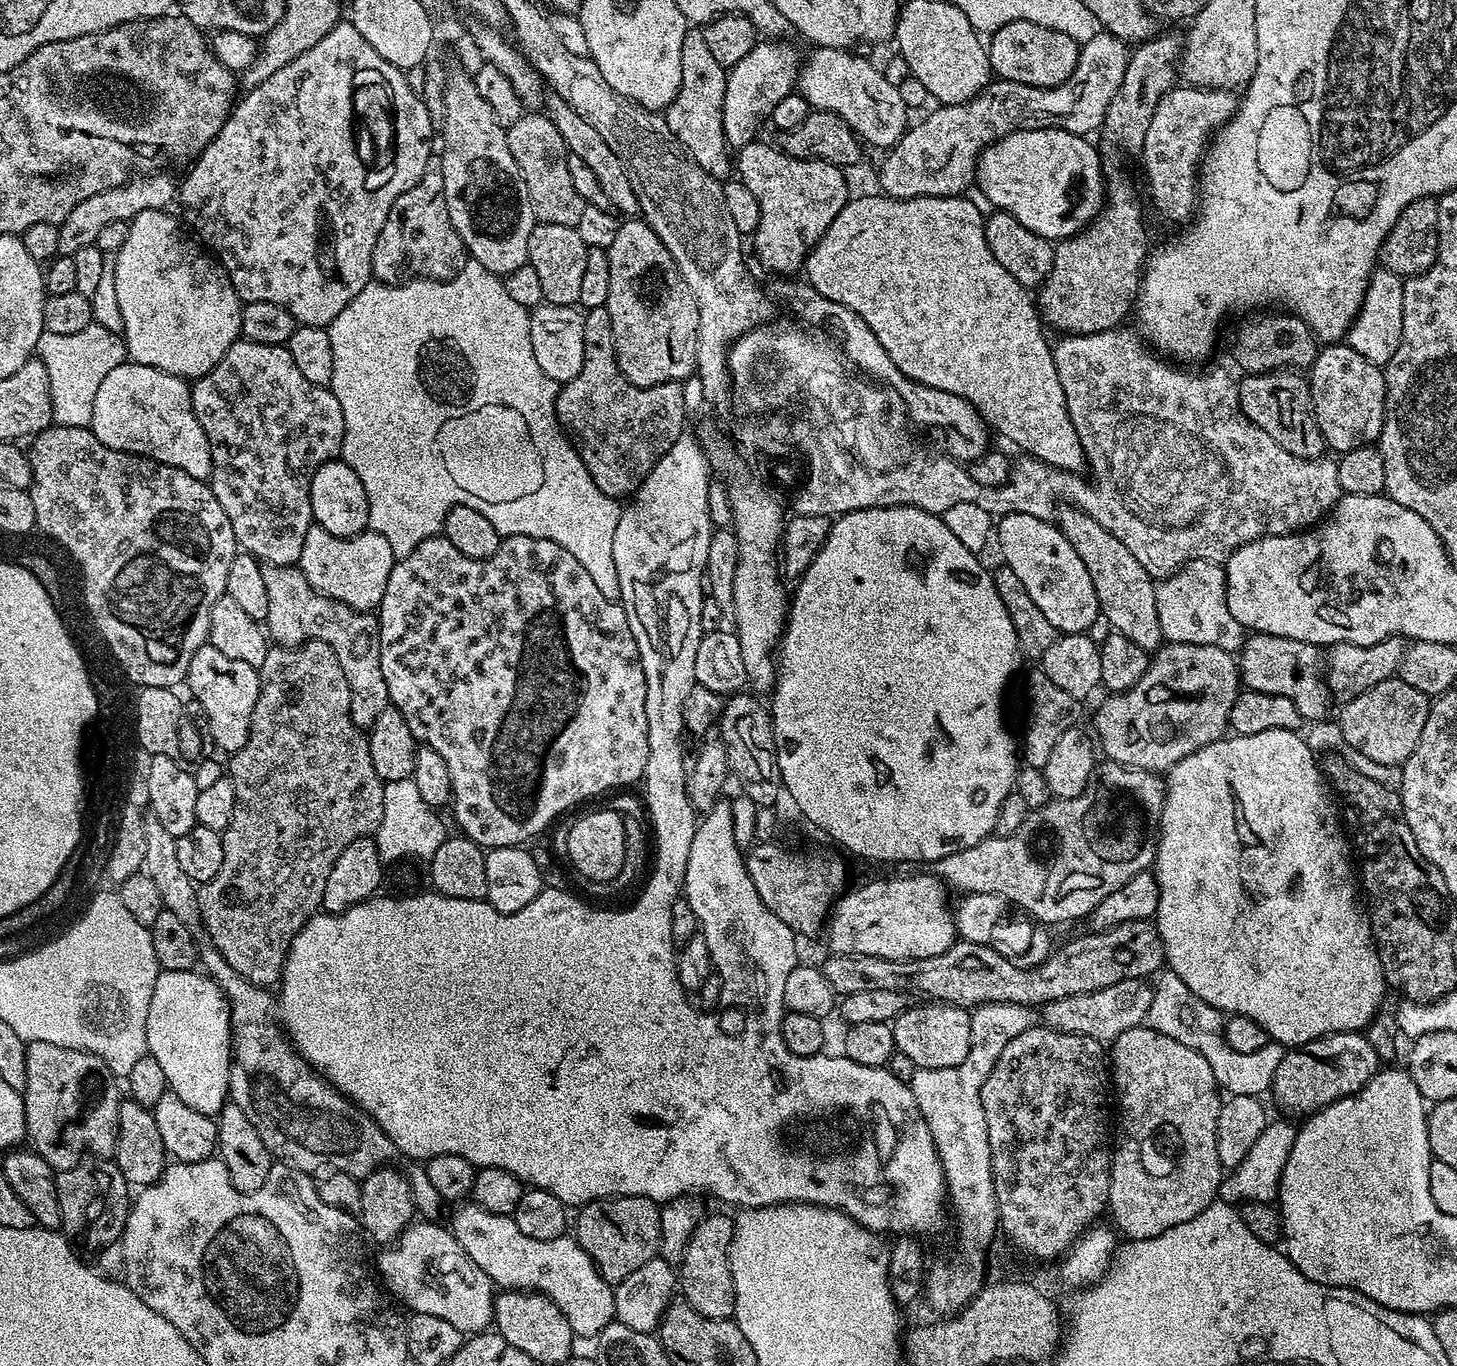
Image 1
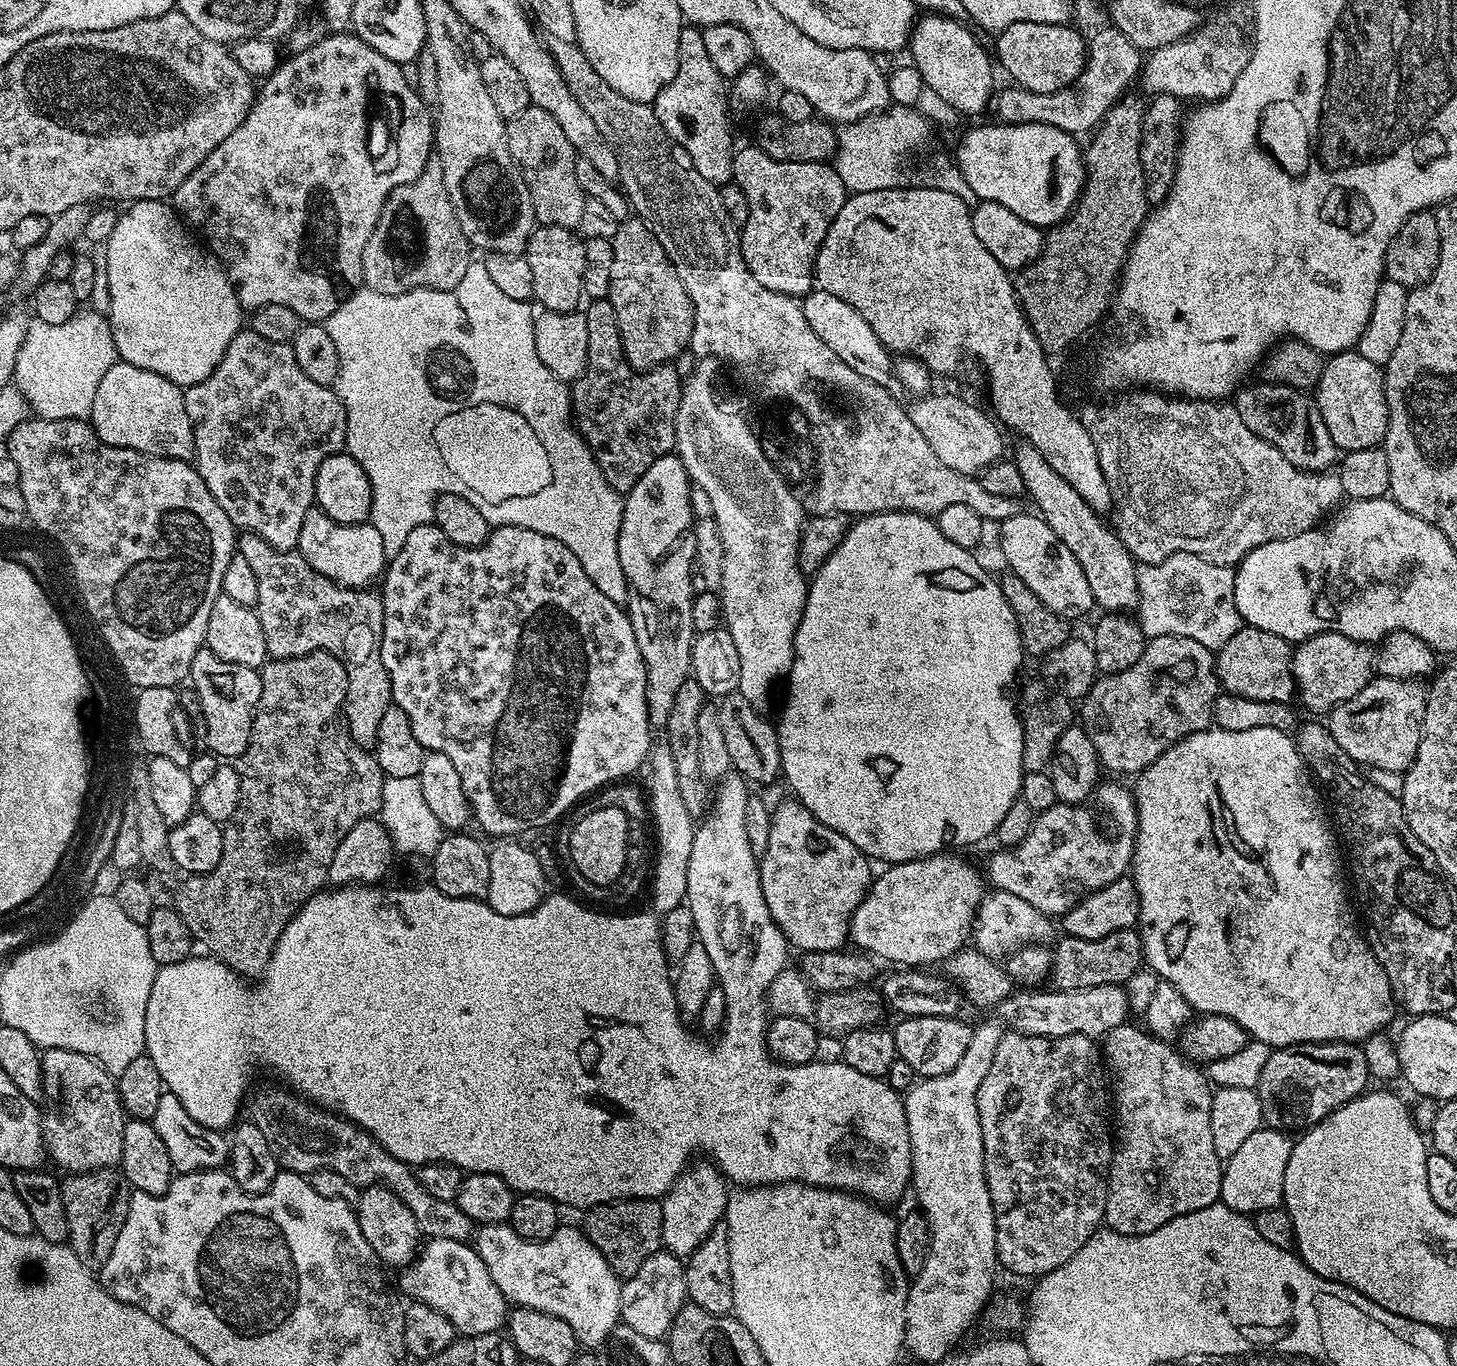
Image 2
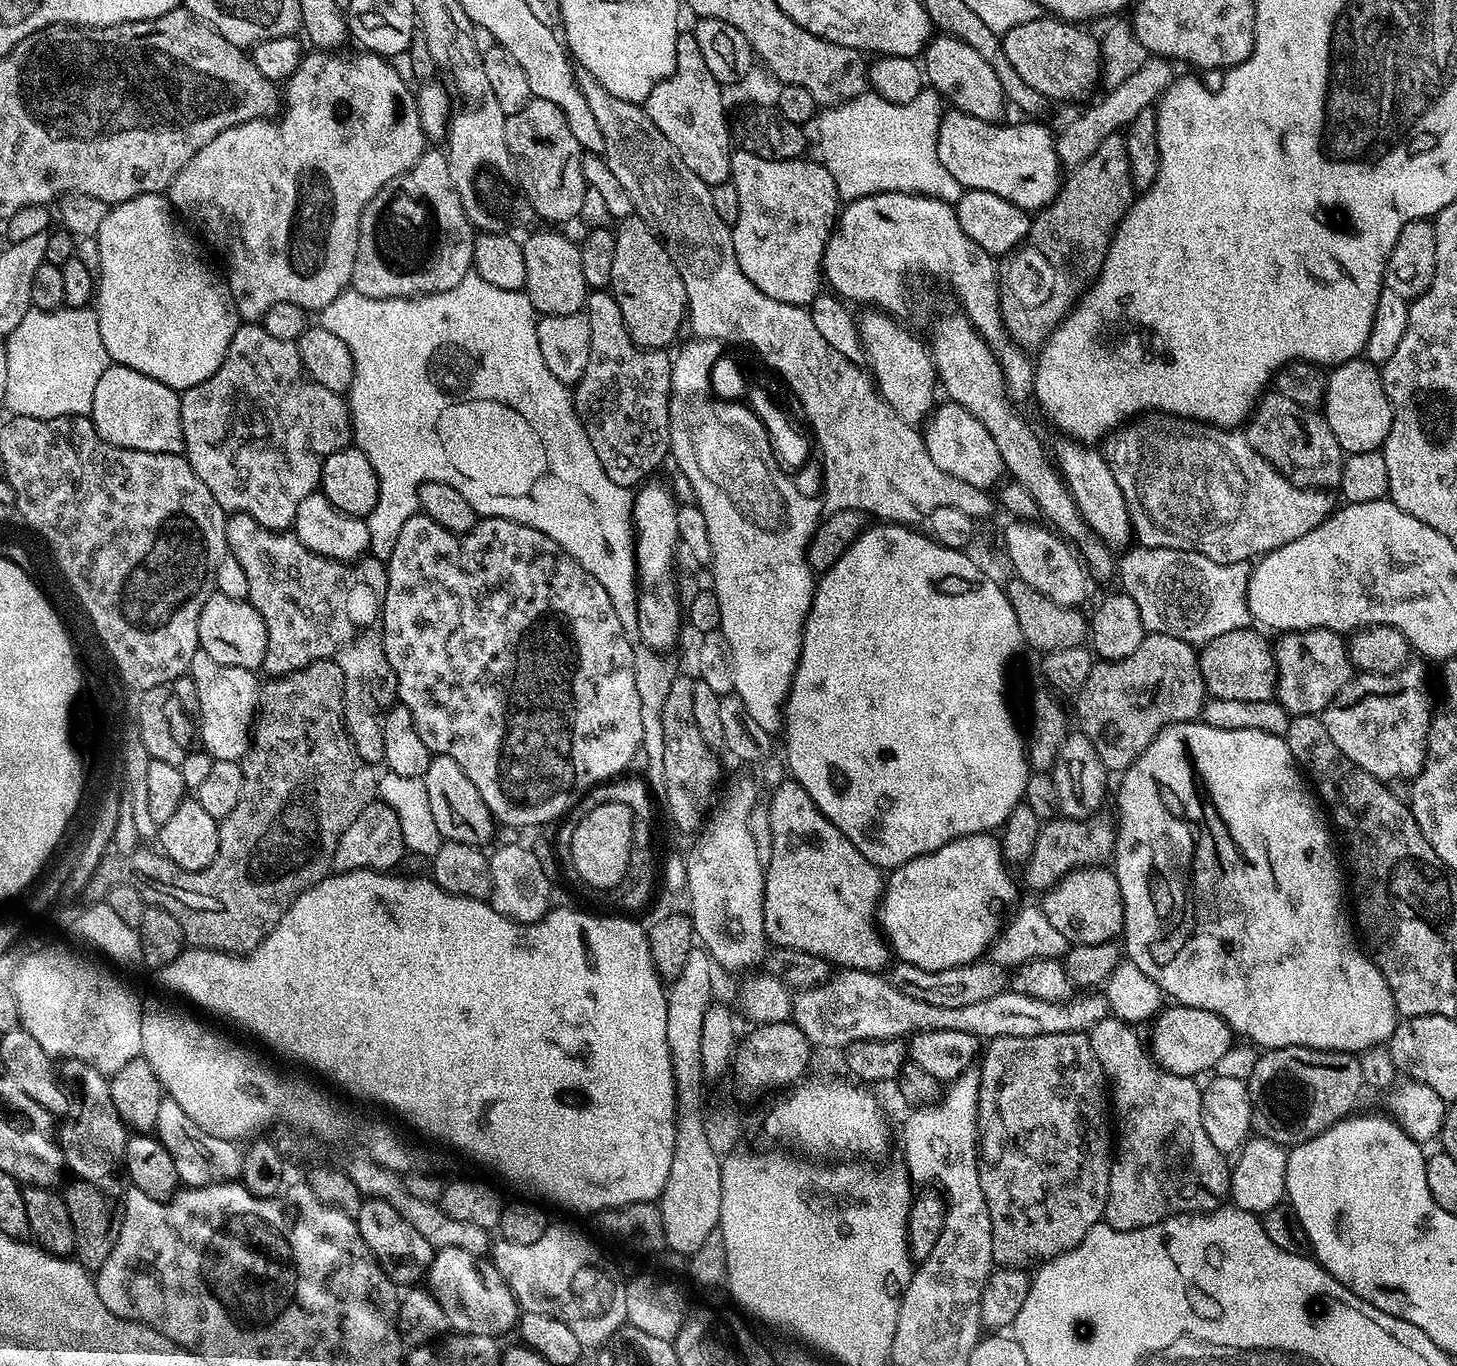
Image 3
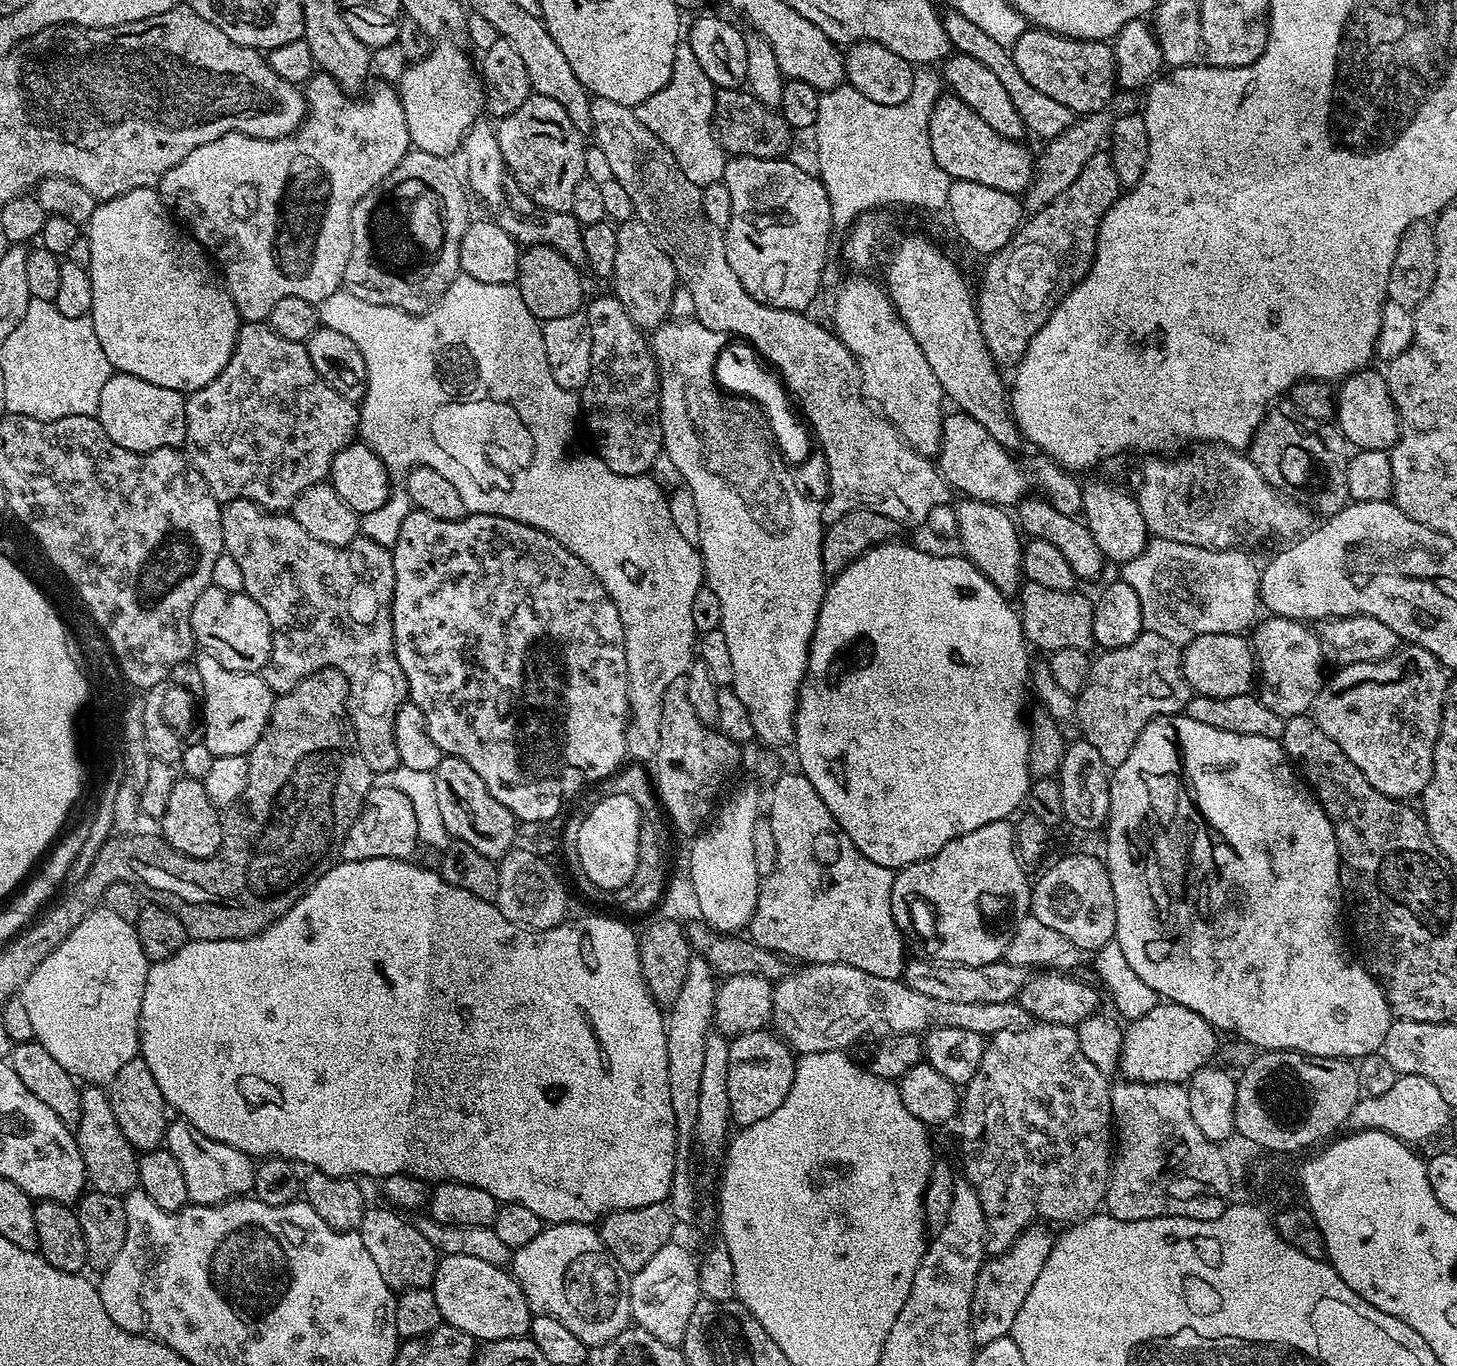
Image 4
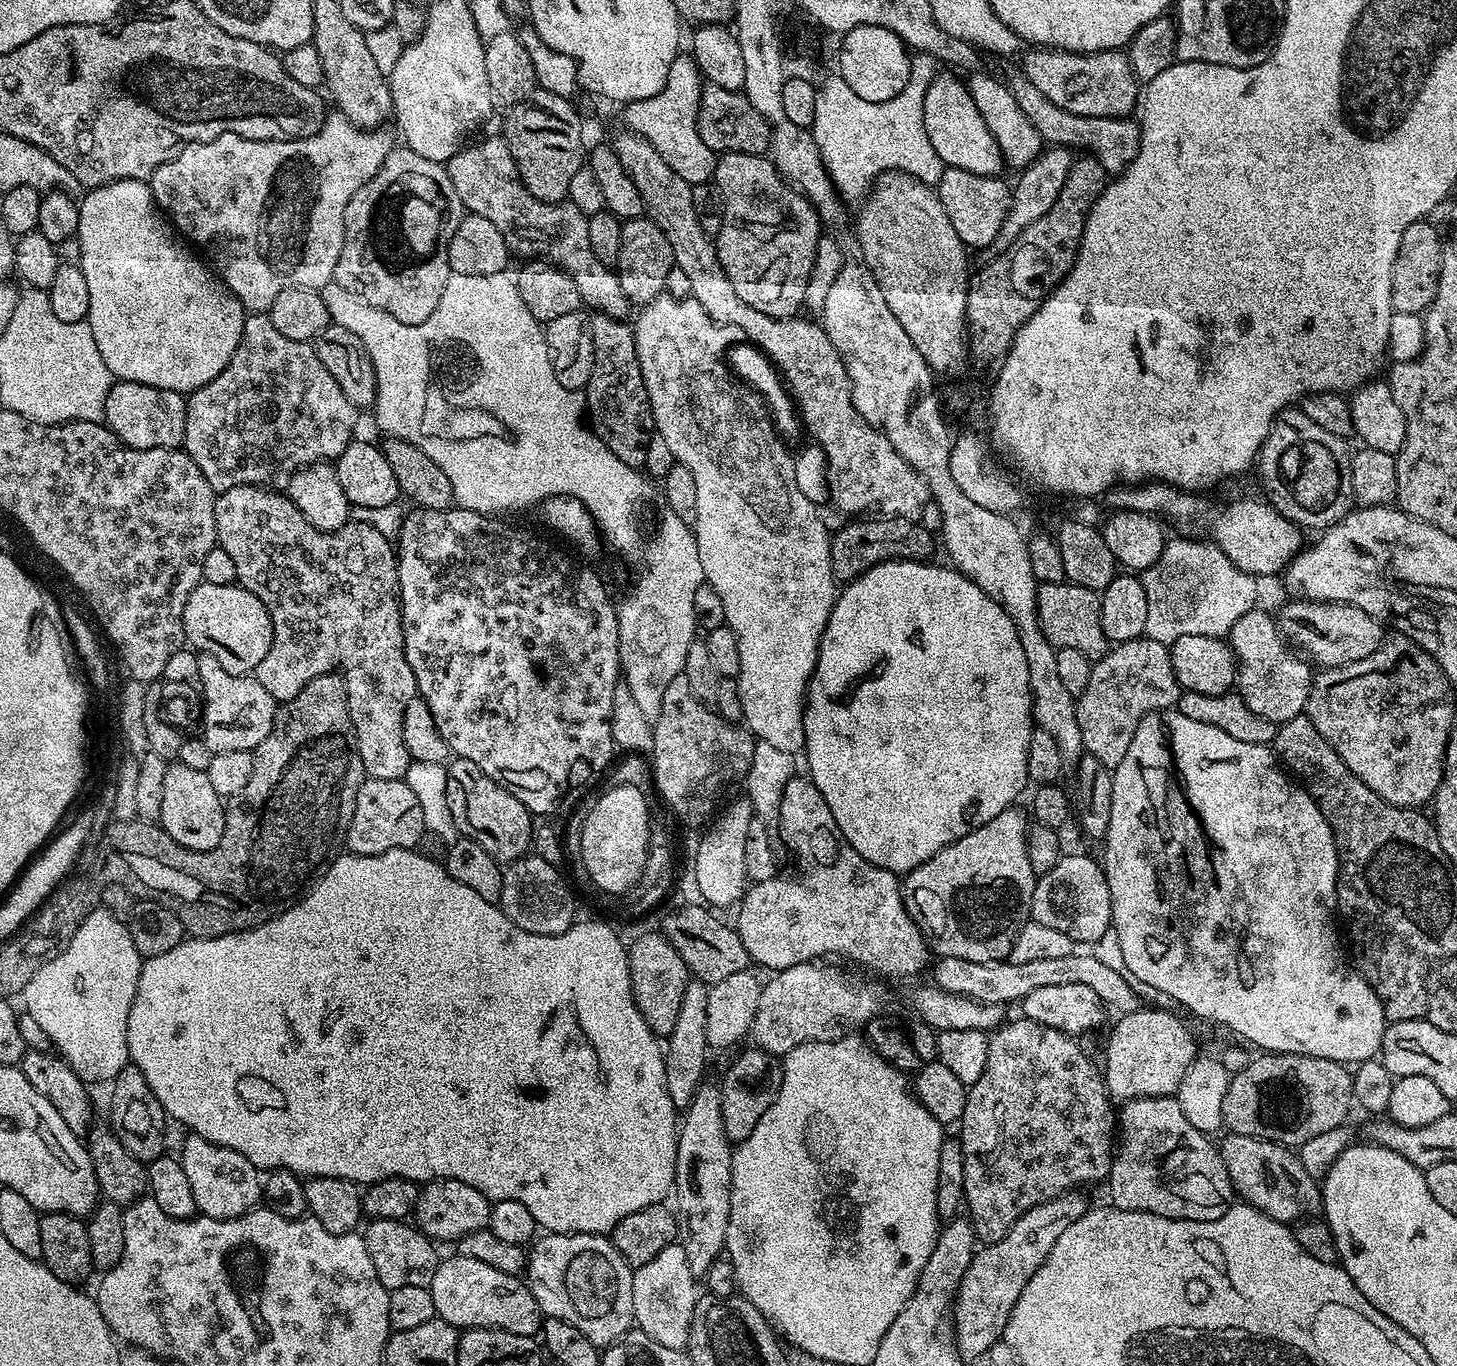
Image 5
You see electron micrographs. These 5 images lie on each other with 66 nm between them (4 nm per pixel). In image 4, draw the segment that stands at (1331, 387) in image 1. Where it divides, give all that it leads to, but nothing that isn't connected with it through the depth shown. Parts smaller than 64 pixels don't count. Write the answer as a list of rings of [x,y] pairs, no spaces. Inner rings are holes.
[[[1372,366],[1362,368],[1359,372],[1339,381],[1334,420],[1340,435],[1353,449],[1361,452],[1366,450],[1388,452],[1395,446],[1396,439],[1400,436],[1400,419],[1398,410],[1390,398],[1385,373],[1375,372],[1374,368]]]

